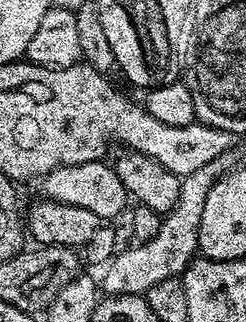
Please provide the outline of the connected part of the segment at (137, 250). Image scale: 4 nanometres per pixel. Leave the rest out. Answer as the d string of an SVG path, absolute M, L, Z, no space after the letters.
M221 158L214 162L206 162L206 166L202 166L202 170L194 170L194 174L183 177L180 180L180 197L178 202L169 210L161 219L158 226L158 234L154 234L154 238L150 238L150 242L145 244L136 244L125 249L124 252L117 252L111 260L108 261L104 272L104 284L102 280L102 288L108 296L144 296L150 290L150 286L156 286L158 282L163 280L171 280L179 277L184 269L188 267L198 252L200 243L198 242L198 221L202 214L202 206L206 194L210 194L210 190L216 184L221 176L229 171L230 164L227 159Z

